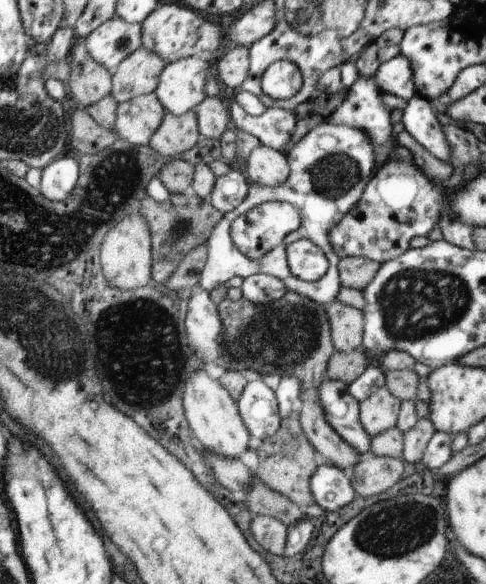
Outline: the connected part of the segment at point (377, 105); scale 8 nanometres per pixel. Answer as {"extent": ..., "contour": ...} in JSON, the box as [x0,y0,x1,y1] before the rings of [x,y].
{"extent":[324,43,398,168],"contour":[[[375,43],[363,46],[359,51],[359,57],[355,61],[355,68],[359,73],[359,78],[348,88],[346,97],[339,103],[329,115],[324,118],[324,123],[342,124],[351,128],[358,128],[365,131],[372,140],[376,149],[375,167],[377,168],[384,160],[393,156],[393,149],[398,145],[396,139],[390,140],[391,124],[389,121],[388,108],[381,102],[380,91],[373,80],[373,73],[379,66],[376,58],[378,46]]]}

